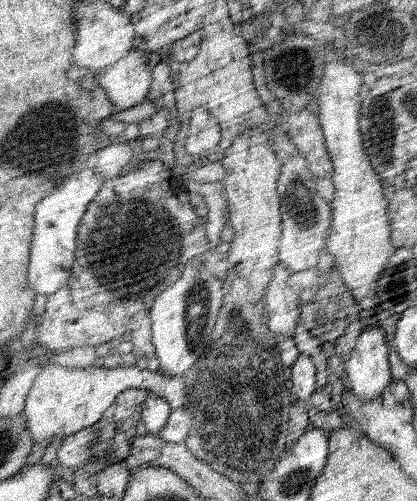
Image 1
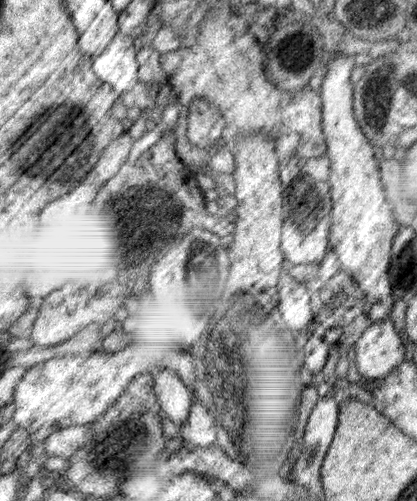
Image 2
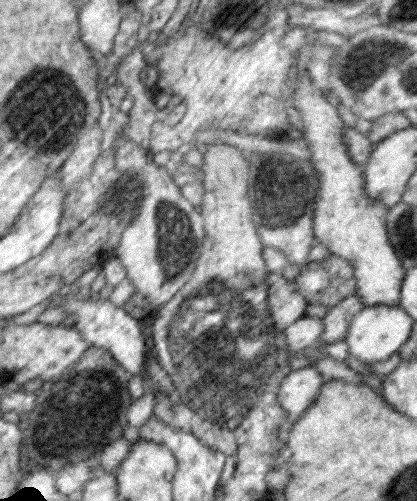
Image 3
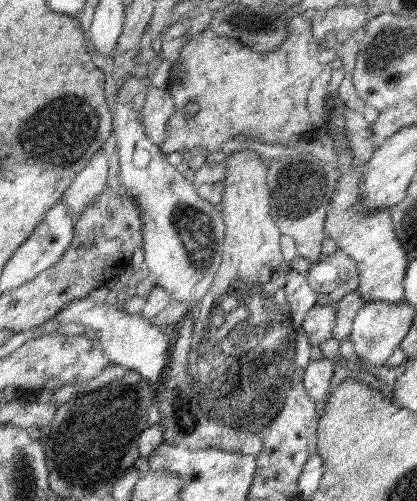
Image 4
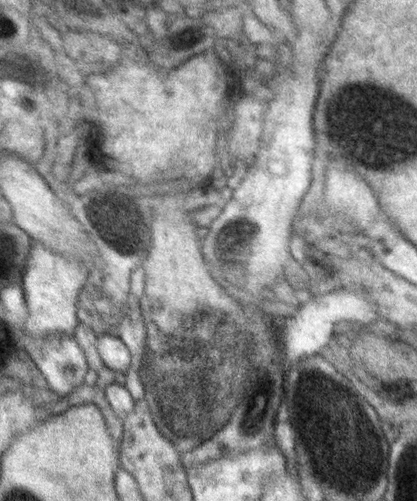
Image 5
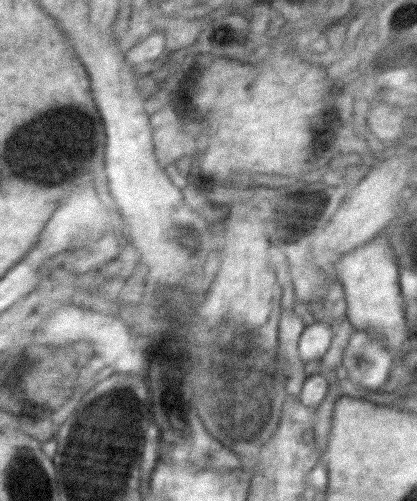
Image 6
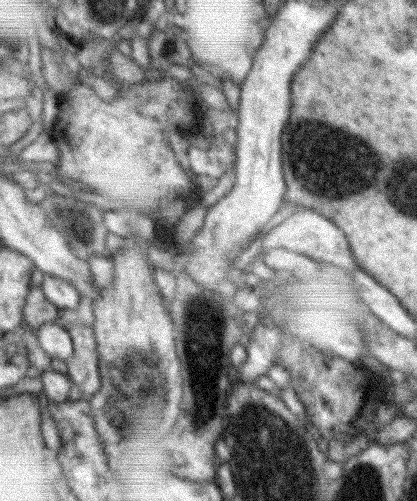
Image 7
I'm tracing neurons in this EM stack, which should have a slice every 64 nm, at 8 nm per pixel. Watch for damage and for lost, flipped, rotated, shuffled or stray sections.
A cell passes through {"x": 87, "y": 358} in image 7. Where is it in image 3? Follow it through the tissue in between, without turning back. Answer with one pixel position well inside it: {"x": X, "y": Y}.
{"x": 288, "y": 307}

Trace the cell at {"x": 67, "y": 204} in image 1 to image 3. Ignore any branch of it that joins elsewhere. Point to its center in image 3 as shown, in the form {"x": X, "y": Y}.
{"x": 36, "y": 228}

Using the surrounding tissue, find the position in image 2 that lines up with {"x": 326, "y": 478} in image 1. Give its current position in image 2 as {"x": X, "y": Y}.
{"x": 334, "y": 448}

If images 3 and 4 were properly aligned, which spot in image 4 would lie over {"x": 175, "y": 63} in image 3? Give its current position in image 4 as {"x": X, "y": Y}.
{"x": 189, "y": 56}

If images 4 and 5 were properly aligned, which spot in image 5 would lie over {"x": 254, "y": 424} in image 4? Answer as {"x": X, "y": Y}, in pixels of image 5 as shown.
{"x": 187, "y": 440}

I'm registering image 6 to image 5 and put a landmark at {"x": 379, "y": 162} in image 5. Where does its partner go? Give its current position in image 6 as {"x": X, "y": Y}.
{"x": 48, "y": 179}

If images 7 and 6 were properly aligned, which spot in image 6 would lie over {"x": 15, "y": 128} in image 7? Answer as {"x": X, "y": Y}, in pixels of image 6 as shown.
{"x": 378, "y": 120}

